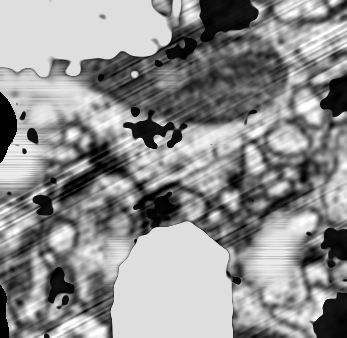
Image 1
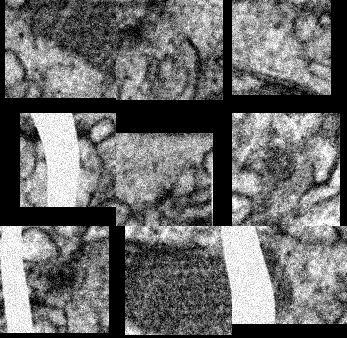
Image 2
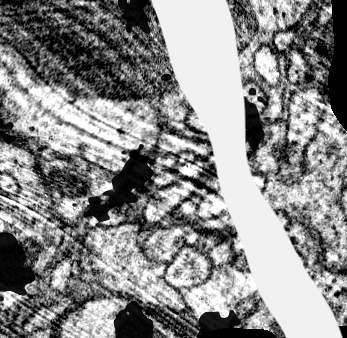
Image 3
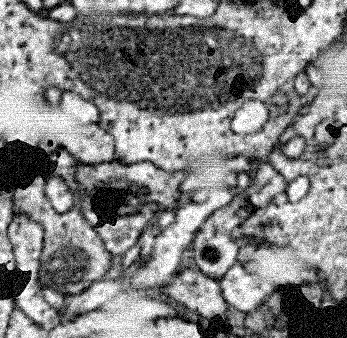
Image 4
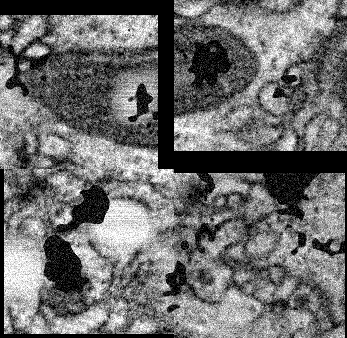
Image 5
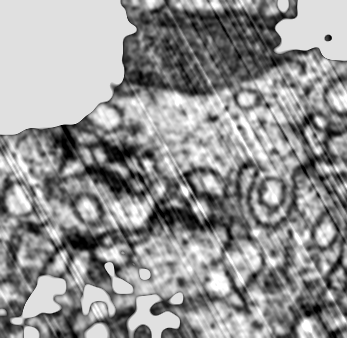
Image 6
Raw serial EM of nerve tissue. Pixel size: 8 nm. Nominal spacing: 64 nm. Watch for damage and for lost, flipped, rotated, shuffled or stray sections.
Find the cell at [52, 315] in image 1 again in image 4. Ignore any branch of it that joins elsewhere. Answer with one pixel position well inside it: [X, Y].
[27, 236]

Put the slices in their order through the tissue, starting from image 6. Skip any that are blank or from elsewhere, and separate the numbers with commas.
6, 2, 1, 3, 5, 4

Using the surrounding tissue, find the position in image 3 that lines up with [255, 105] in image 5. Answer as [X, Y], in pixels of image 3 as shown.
[250, 65]

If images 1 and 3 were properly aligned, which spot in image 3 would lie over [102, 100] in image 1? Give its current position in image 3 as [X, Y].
[21, 68]

